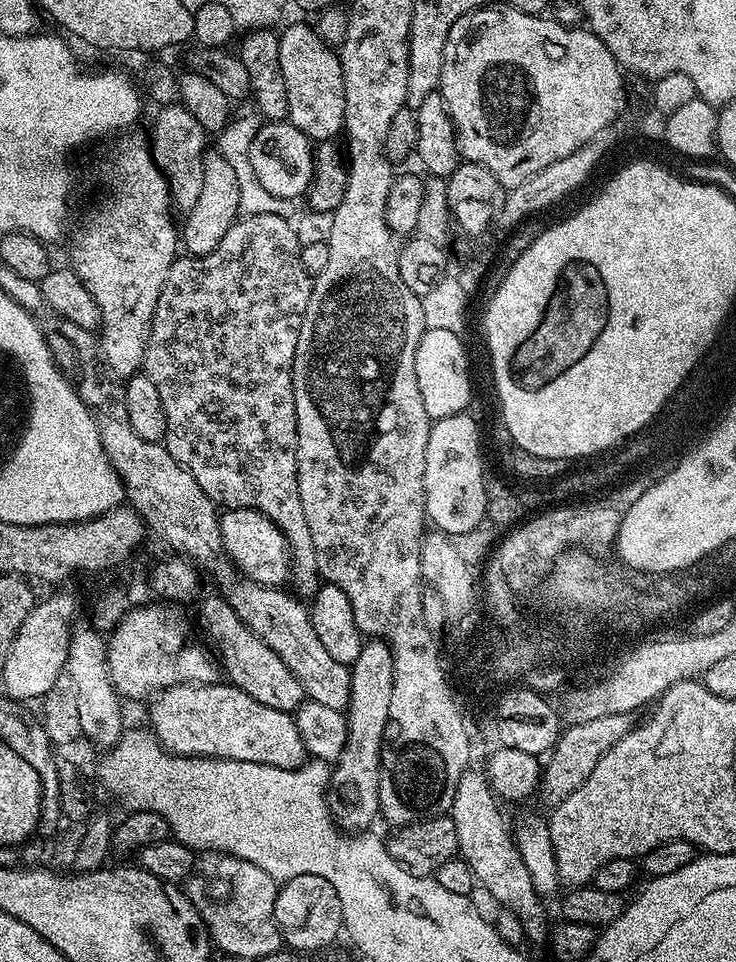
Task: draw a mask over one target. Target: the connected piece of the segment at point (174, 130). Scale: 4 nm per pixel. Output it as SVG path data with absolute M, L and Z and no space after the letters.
M180 102L165 104L158 112L160 113L156 116L156 129L153 130L152 136L150 135L152 156L166 181L171 203L177 209L180 207L181 213L187 214L192 211L192 207L198 202L198 196L202 194L206 133L198 119Z

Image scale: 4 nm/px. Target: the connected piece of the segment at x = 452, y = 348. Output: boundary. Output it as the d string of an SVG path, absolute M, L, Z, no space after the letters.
M425 328L418 342L418 354L414 354L414 374L418 378L418 394L422 394L422 406L426 406L429 420L435 422L461 415L472 400L472 376L468 373L468 352L464 349L461 333L450 330Z

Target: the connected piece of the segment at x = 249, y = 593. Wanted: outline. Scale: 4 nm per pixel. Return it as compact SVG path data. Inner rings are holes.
M49 311L47 315L48 320L41 319L39 326L50 346L50 354L72 381L82 402L91 408L106 458L110 458L110 466L114 466L124 484L124 494L132 511L138 513L145 525L151 531L153 528L170 547L177 548L181 557L191 561L201 573L209 572L220 583L219 595L232 607L234 614L238 614L241 622L258 634L258 638L262 638L262 642L266 642L266 646L270 646L270 650L274 650L286 666L290 666L294 676L302 682L307 699L344 712L350 702L352 674L349 665L336 661L322 647L318 634L314 634L309 609L305 605L303 608L291 591L283 592L283 587L254 584L242 579L222 547L221 513L217 504L168 453L163 443L155 444L146 442L146 438L138 438L134 426L130 426L124 384L102 362L97 333L74 326L74 322L62 319L57 312Z

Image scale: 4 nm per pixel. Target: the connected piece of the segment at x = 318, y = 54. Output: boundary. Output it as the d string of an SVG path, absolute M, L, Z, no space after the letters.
M311 23L292 24L285 32L281 31L279 37L278 66L282 66L282 79L286 81L287 123L302 130L313 142L335 141L332 139L344 131L346 114L346 90L339 55Z

